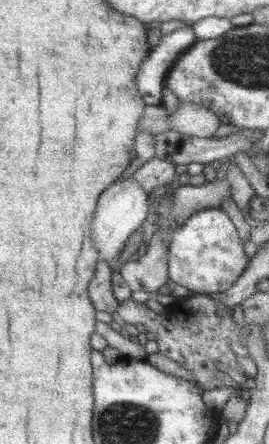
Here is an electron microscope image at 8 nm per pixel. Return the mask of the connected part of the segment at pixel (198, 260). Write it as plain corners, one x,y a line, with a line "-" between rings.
207,208
190,217
183,219
183,224
169,232
169,247
167,249
168,278
187,288
190,293
222,293
227,290
235,279
247,266
248,258
244,251
244,243
241,242
227,214
218,208

